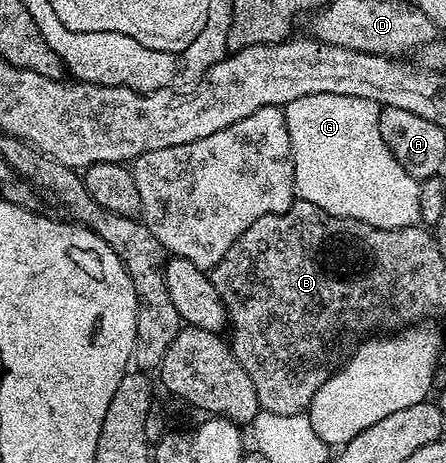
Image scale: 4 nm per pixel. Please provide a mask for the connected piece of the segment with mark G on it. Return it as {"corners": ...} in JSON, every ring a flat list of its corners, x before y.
{"corners":[[313,93,286,104,283,116,289,129,291,156,295,162,295,193,298,198,325,209,330,215,360,219,381,229,413,227,420,222,418,193,421,183,401,169,397,157,393,157,385,141,381,141,380,110,380,104,365,97,341,93]]}

